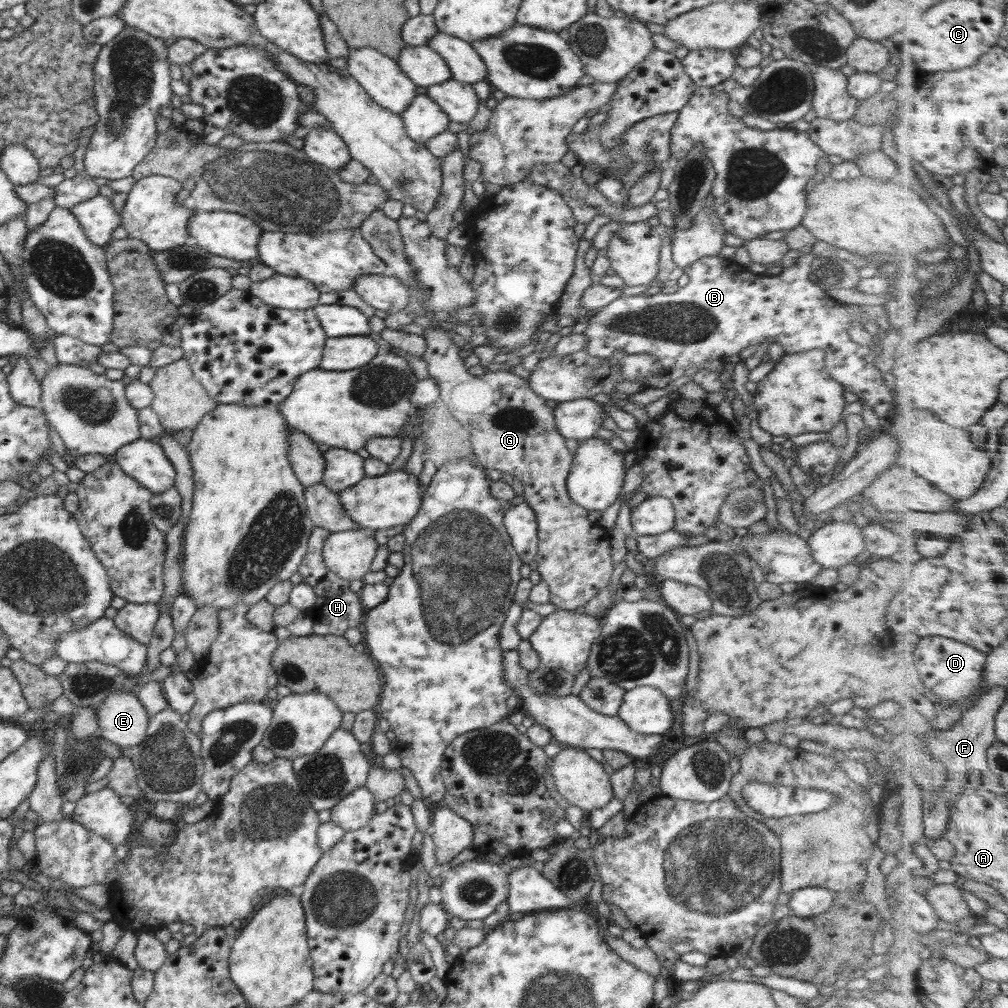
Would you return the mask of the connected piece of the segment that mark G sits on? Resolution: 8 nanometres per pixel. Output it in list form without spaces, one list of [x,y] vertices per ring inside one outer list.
[[[425,329],[424,340],[426,340],[426,353],[420,359],[422,374],[428,374],[429,377],[436,380],[438,383],[438,389],[440,389],[440,399],[443,404],[450,410],[451,414],[454,415],[464,428],[468,429],[471,433],[471,445],[473,453],[478,457],[480,466],[484,469],[499,470],[502,474],[511,474],[514,480],[520,481],[524,486],[523,497],[524,502],[534,510],[537,520],[537,555],[535,556],[536,570],[540,573],[541,580],[543,580],[549,586],[550,603],[552,603],[557,609],[568,610],[568,611],[581,611],[581,609],[587,605],[589,600],[592,600],[600,591],[609,586],[610,576],[614,565],[610,558],[610,535],[609,530],[602,527],[600,524],[593,523],[588,519],[588,510],[583,506],[576,504],[569,496],[567,491],[567,478],[572,468],[573,454],[564,444],[564,436],[559,433],[557,426],[555,425],[554,412],[552,408],[546,406],[546,399],[536,394],[532,388],[527,384],[525,380],[516,376],[512,372],[486,372],[483,376],[473,376],[468,373],[466,366],[464,365],[464,356],[461,348],[455,345],[454,336],[449,336],[449,333],[443,331],[443,329]]]

